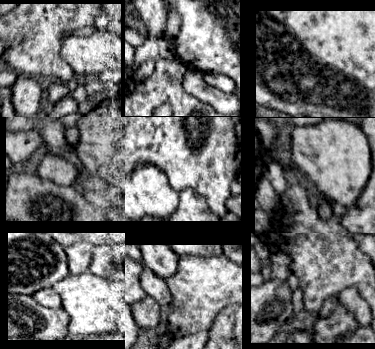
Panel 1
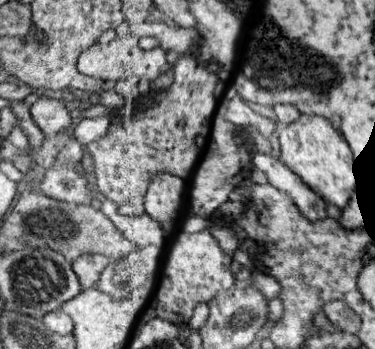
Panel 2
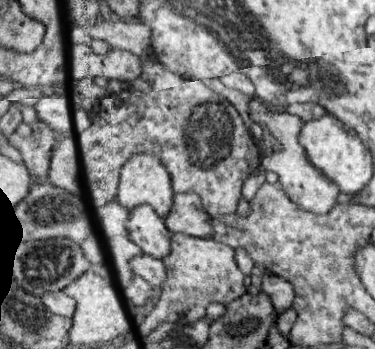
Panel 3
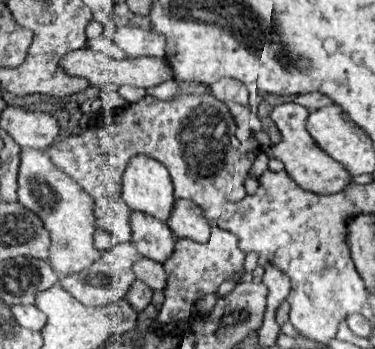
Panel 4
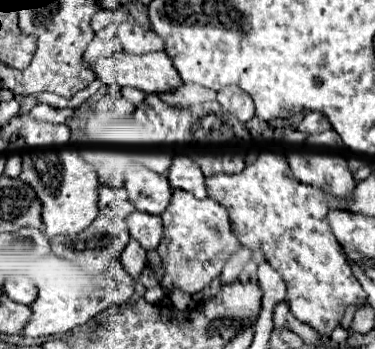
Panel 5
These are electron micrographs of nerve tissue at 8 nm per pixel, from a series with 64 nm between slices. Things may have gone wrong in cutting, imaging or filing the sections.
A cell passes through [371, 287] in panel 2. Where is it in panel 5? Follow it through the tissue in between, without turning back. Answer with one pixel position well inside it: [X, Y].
[361, 238]

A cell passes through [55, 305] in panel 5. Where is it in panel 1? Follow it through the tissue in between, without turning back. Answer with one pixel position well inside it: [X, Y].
[98, 306]

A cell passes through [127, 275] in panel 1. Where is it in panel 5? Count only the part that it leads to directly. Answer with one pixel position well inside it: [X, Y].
[95, 249]

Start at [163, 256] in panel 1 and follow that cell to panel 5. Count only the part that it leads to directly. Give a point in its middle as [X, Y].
[151, 192]

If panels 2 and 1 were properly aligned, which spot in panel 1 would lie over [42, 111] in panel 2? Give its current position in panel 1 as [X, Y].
[23, 102]

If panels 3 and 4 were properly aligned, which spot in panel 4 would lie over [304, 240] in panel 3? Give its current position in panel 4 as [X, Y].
[310, 225]

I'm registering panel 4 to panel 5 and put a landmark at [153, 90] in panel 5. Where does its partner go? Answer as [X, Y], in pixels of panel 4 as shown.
[148, 88]

